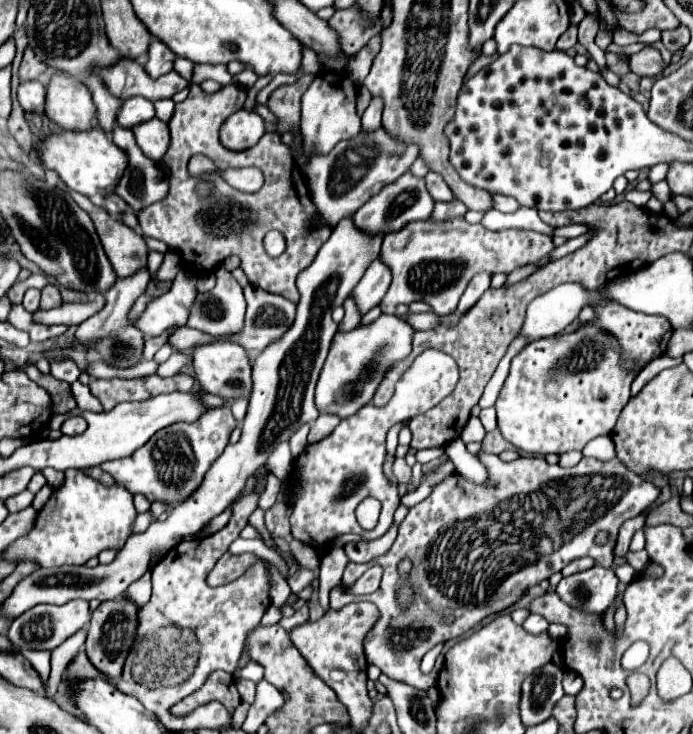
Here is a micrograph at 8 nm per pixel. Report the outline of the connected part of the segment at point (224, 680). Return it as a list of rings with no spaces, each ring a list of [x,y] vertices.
[[[224,670],[212,672],[200,690],[196,690],[196,692],[190,694],[190,696],[186,696],[184,700],[180,700],[180,702],[172,708],[172,714],[176,714],[176,716],[188,714],[188,712],[192,712],[196,706],[202,706],[202,704],[212,702],[212,700],[222,702],[230,712],[236,710],[236,706],[238,706],[242,700],[240,700],[240,694],[238,694],[238,690],[236,690],[236,680],[234,680],[232,674],[228,674],[228,672],[224,672]]]

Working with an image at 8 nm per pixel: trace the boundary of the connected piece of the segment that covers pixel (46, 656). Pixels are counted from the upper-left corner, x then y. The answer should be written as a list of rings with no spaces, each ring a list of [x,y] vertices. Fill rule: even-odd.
[[[22,652],[30,662],[32,662],[32,666],[38,670],[38,674],[40,674],[40,678],[42,678],[42,682],[44,682],[44,686],[46,686],[46,680],[48,680],[48,674],[50,674],[50,652]]]

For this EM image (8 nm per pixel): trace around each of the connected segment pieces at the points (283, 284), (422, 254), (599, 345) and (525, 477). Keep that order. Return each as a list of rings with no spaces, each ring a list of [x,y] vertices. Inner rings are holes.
[[[198,84],[190,86],[190,96],[176,104],[174,116],[168,122],[170,126],[170,146],[162,158],[170,170],[170,190],[164,200],[154,202],[138,212],[140,228],[144,236],[156,238],[168,244],[170,250],[176,250],[182,256],[184,268],[194,274],[206,274],[216,268],[230,254],[240,256],[242,270],[246,272],[250,284],[260,286],[266,292],[284,296],[290,302],[298,302],[296,276],[314,262],[316,250],[330,238],[330,230],[316,230],[316,234],[304,234],[304,222],[312,214],[312,200],[302,172],[296,168],[296,162],[290,156],[290,148],[280,142],[276,132],[266,132],[260,142],[248,150],[234,152],[222,146],[218,138],[220,126],[228,116],[238,112],[246,102],[246,90],[238,84],[220,88],[214,94],[206,94]],[[196,154],[210,158],[218,170],[256,166],[264,174],[264,186],[254,192],[240,192],[226,184],[218,174],[210,174],[210,180],[216,184],[212,198],[202,202],[194,194],[196,180],[188,172],[188,160]],[[270,230],[278,230],[286,238],[286,250],[278,258],[272,258],[264,250],[264,236]]]
[[[454,218],[452,222],[408,222],[400,232],[388,234],[382,242],[380,256],[392,270],[392,284],[380,308],[384,314],[394,314],[398,304],[420,300],[430,304],[438,314],[450,314],[474,274],[510,274],[520,266],[538,264],[554,248],[552,238],[546,234],[530,230],[490,232],[480,224],[466,224],[464,218]]]
[[[580,326],[572,334],[534,340],[512,358],[510,374],[496,402],[498,428],[510,444],[528,454],[546,456],[582,450],[592,438],[614,430],[622,408],[630,400],[630,384],[634,376],[636,374],[624,374],[624,370],[620,370],[620,348],[612,334],[594,330],[594,326]]]
[[[478,454],[480,462],[488,472],[486,484],[474,484],[466,476],[452,472],[440,484],[434,486],[430,496],[410,508],[408,516],[398,528],[398,538],[386,556],[380,556],[376,562],[368,564],[354,564],[348,562],[342,584],[332,588],[330,592],[330,608],[340,610],[342,606],[358,600],[368,600],[380,610],[378,622],[364,638],[364,652],[370,664],[378,666],[386,676],[406,682],[418,690],[428,690],[436,684],[436,676],[426,676],[420,672],[422,656],[434,648],[436,644],[458,638],[466,634],[470,628],[480,624],[486,616],[506,610],[508,606],[516,604],[530,586],[548,580],[552,574],[560,572],[566,564],[576,558],[590,556],[596,560],[598,566],[610,568],[614,560],[614,546],[618,538],[620,526],[644,512],[658,496],[658,488],[642,480],[638,474],[632,474],[618,458],[600,462],[596,458],[582,458],[572,468],[552,466],[542,456],[520,456],[514,462],[502,462],[496,454]],[[598,530],[610,532],[610,540],[606,546],[596,546],[594,536]],[[402,560],[412,562],[412,570],[408,574],[408,584],[412,586],[412,604],[402,608],[398,604],[400,586],[404,580],[400,578],[398,564]],[[374,564],[384,568],[384,576],[380,588],[366,596],[356,596],[348,592],[352,584]],[[444,618],[454,618],[452,624],[444,622]]]

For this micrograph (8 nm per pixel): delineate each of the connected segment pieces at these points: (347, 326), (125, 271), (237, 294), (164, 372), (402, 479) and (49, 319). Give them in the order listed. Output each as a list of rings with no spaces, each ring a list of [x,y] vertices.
[[[352,296],[344,300],[344,310],[346,310],[346,316],[340,322],[340,330],[352,330],[352,328],[356,328],[360,324],[360,320],[362,320],[362,314],[358,312],[358,306],[356,306]]]
[[[62,182],[58,184],[58,188],[60,188],[60,190],[66,190],[66,194],[70,194],[70,196],[74,198],[74,202],[76,202],[82,210],[88,212],[88,216],[92,218],[92,222],[94,222],[94,226],[96,226],[96,232],[98,232],[98,236],[100,236],[100,242],[102,242],[102,246],[104,246],[104,250],[106,250],[106,254],[108,254],[108,258],[110,258],[110,262],[112,262],[114,272],[118,274],[118,278],[132,276],[132,274],[136,274],[136,272],[140,272],[142,268],[148,266],[148,246],[146,246],[146,242],[144,242],[144,238],[142,238],[140,234],[136,234],[132,228],[128,228],[120,218],[110,216],[108,210],[104,210],[102,206],[96,206],[90,198],[68,190]]]
[[[220,264],[214,270],[214,274],[218,282],[214,290],[200,296],[200,300],[194,304],[188,326],[212,336],[236,334],[236,330],[240,330],[244,322],[244,312],[246,312],[246,300],[242,288],[232,278],[230,270],[226,270],[224,264]]]
[[[174,352],[164,364],[160,364],[158,366],[158,370],[156,370],[156,374],[160,376],[160,378],[170,378],[170,376],[174,376],[174,374],[178,374],[188,362],[192,362],[192,356],[188,356],[188,354],[182,354],[182,352]]]
[[[396,458],[396,460],[394,460],[394,466],[392,466],[392,472],[394,472],[398,484],[406,484],[406,482],[410,480],[412,468],[404,462],[404,458]]]
[[[104,294],[92,296],[90,302],[86,304],[62,304],[58,308],[46,310],[46,312],[34,312],[34,320],[36,322],[44,322],[44,324],[82,324],[84,320],[88,320],[92,314],[96,314],[96,310],[100,310],[100,306],[104,306]]]

